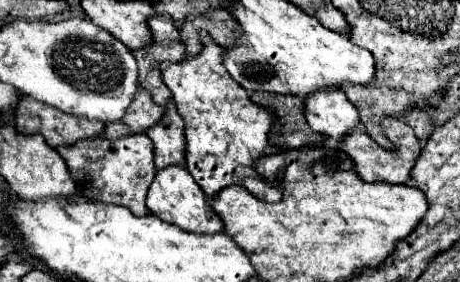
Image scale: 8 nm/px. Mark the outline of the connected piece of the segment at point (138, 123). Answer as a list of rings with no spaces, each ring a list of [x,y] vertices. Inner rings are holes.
[[[138,87],[130,107],[126,109],[126,115],[116,123],[106,123],[100,137],[120,139],[126,135],[144,133],[148,127],[152,127],[162,117],[162,111],[166,111],[166,109],[156,105],[144,87]]]

